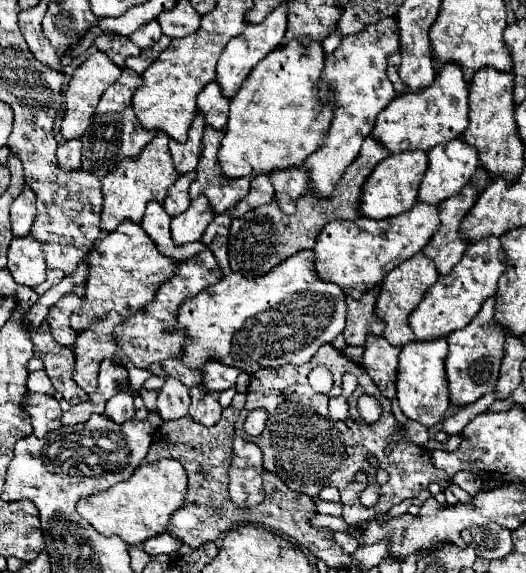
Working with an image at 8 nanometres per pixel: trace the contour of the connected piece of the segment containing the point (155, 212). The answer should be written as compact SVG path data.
M151 201L151 203L147 205L147 209L145 209L141 227L143 227L143 231L155 241L155 245L157 245L157 249L161 251L163 257L177 259L177 261L181 263L181 261L191 259L195 253L199 253L199 251L205 247L201 241L188 243L183 246L175 245L175 243L171 241L169 223L171 223L171 217L169 217L167 211L163 209L163 205L157 203L157 201Z

